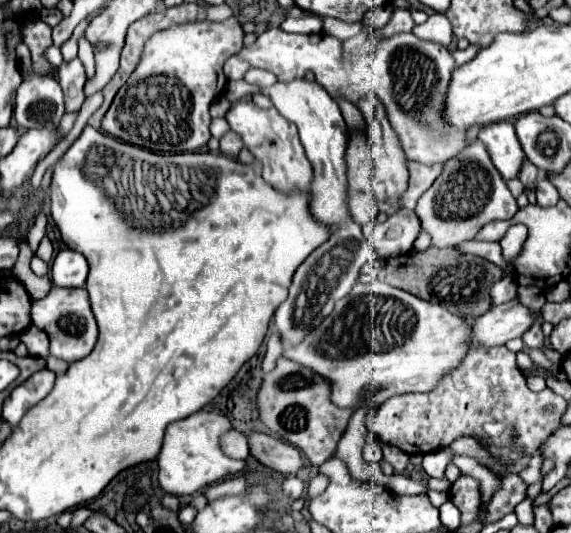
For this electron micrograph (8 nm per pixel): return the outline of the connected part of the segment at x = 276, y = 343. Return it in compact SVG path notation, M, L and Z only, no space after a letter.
M272 333L272 337L268 339L266 357L264 357L264 361L262 361L262 373L268 373L268 371L272 371L272 367L276 367L276 361L278 361L278 357L282 355L282 351L284 351L284 347L282 347L280 337L278 337L276 333Z

